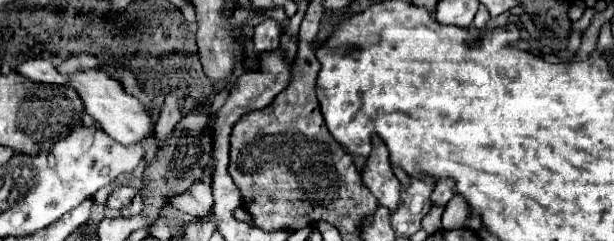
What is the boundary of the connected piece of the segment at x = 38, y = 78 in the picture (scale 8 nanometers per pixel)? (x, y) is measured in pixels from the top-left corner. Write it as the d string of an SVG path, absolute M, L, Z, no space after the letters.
M26 60L16 68L18 74L26 76L32 82L46 82L46 84L64 84L66 78L62 78L56 70L56 66L50 60Z

